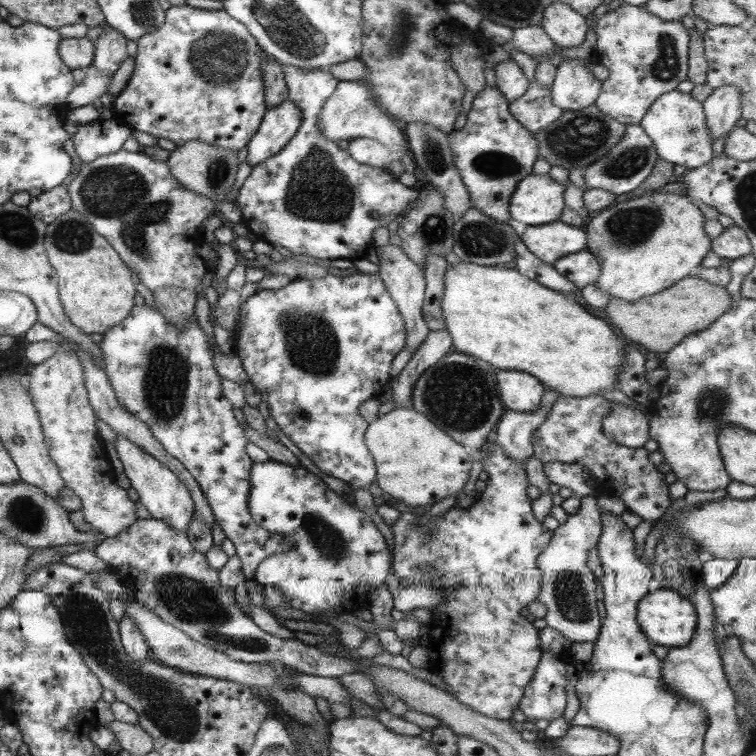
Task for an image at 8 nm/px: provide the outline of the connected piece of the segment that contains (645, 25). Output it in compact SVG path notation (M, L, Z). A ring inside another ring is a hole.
M621 3L617 9L607 11L596 19L594 33L595 44L593 44L592 58L606 68L609 75L602 81L600 93L592 105L605 116L623 125L638 124L649 105L659 95L672 91L681 80L686 79L689 34L681 25L681 19L669 22L659 20L656 16L649 14L644 5L633 6Z

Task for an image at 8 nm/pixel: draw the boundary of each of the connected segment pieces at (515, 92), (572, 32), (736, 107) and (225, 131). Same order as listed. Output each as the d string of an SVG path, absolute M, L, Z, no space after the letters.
M513 59L495 64L490 80L507 102L518 99L529 83Z
M552 2L543 9L539 25L559 48L569 48L583 42L585 19L566 4Z
M726 84L712 89L700 103L711 142L725 136L740 119L740 92L736 86Z
M170 6L164 10L164 23L138 38L136 45L133 71L110 106L112 119L117 124L129 130L146 132L155 138L166 138L175 145L198 140L234 151L246 146L267 109L258 66L261 61L275 60L262 52L242 24L223 9Z

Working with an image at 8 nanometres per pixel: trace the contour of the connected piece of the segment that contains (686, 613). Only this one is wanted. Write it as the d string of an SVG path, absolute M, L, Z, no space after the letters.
M660 588L652 593L647 592L636 604L636 621L641 632L655 645L679 650L682 645L687 645L696 627L696 610L688 599L682 597L677 591Z

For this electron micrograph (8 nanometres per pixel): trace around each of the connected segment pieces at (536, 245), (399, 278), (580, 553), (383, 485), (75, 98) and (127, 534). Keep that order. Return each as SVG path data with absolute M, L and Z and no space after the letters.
M559 220L538 226L526 226L519 239L539 260L550 264L586 246L586 233L577 226Z
M389 244L381 248L381 258L377 262L377 274L385 285L389 297L395 303L397 312L404 320L405 346L404 348L411 349L413 352L419 343L424 339L424 336L429 332L426 322L422 317L422 303L424 300L424 280L422 270L417 263L414 263L403 250L402 247L390 246Z
M597 496L580 498L580 507L575 514L567 515L563 524L550 531L546 547L536 556L536 567L540 572L539 592L536 600L545 607L543 620L571 643L591 642L596 639L601 618L596 609L595 579L586 565L591 548L599 538L600 509Z
M410 406L394 408L370 421L364 444L376 466L377 486L391 501L428 508L445 496L457 494L469 478L470 451Z
M89 66L80 84L75 85L66 96L66 108L74 109L77 106L92 104L93 100L107 94L111 82L111 75L102 75L97 69Z
M151 516L135 520L119 534L105 537L94 554L147 610L230 660L255 665L279 662L297 673L333 679L354 672L354 660L321 653L305 638L284 639L261 631L235 605L233 590L218 583L217 571L207 565L205 555L190 545L185 533L175 532L161 520Z

